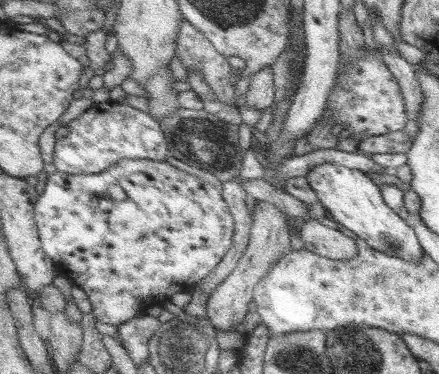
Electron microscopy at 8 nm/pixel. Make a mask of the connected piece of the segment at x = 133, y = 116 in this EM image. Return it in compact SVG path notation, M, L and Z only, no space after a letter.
M114 101L94 104L84 114L70 121L68 134L55 142L53 164L66 175L98 175L125 158L164 162L168 141L161 123L152 115Z

